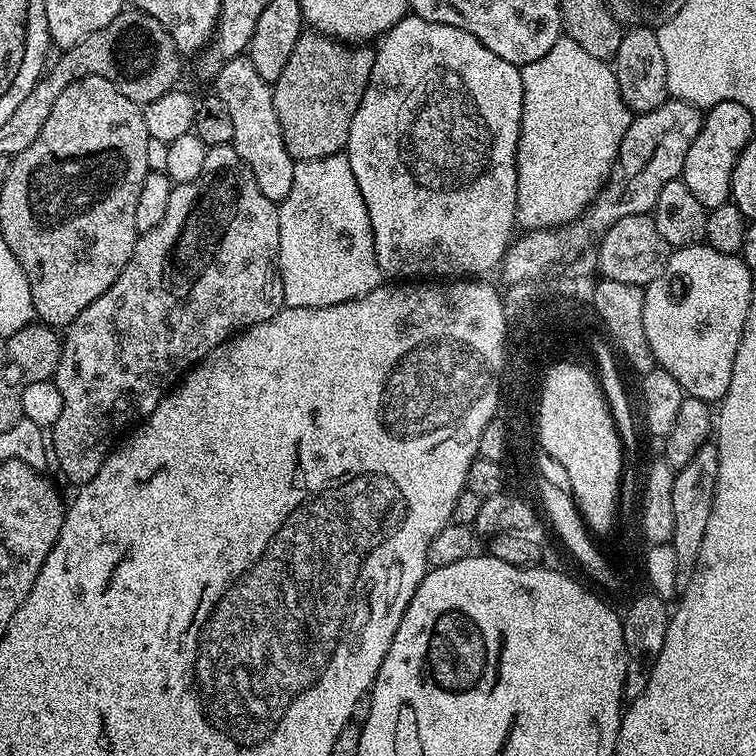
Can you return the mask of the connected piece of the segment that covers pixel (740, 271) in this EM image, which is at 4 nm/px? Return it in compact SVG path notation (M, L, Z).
M705 242L703 244L675 249L668 258L662 274L658 274L658 278L654 278L654 282L650 282L644 288L642 323L646 326L646 342L650 342L650 350L654 354L657 365L664 368L676 379L678 386L682 386L685 394L698 398L699 400L719 402L723 400L726 390L730 390L730 374L734 374L734 354L738 354L738 342L742 338L744 327L746 326L746 314L750 310L750 298L754 295L752 276L754 276L753 269L747 268L739 255L727 256L718 250L714 250Z

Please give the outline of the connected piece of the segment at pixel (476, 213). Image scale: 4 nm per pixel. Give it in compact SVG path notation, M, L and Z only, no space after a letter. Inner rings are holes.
M406 15L400 19L391 30L384 33L375 49L374 70L370 70L370 82L364 91L362 102L354 114L354 122L350 122L350 138L346 155L350 162L350 170L354 170L354 180L358 182L358 188L362 190L362 198L366 202L366 212L370 214L370 226L372 227L372 237L374 238L374 252L378 258L381 273L390 278L412 280L415 278L474 278L492 272L501 267L501 260L508 252L508 245L514 239L512 228L517 227L516 223L516 199L518 198L518 170L516 169L516 151L518 150L518 138L520 137L520 127L522 126L522 106L524 105L524 91L522 90L522 74L520 68L515 64L506 62L494 54L494 50L486 50L474 34L466 34L466 30L458 30L458 26L446 26L438 22L426 22L426 18L418 18L414 15Z

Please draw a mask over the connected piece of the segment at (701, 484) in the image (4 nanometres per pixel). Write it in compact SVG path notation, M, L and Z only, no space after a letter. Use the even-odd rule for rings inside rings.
M715 443L703 444L698 454L694 454L694 458L686 462L686 466L675 469L675 473L674 490L672 490L674 530L670 543L678 558L678 589L683 590L688 587L692 571L696 569L698 554L702 550L702 537L706 535L710 510L714 506L718 474L718 450Z

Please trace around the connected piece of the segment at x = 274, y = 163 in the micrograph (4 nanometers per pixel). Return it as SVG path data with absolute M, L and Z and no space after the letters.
M247 54L236 56L216 76L214 94L226 102L234 122L234 138L232 147L238 158L246 162L250 174L254 174L254 182L258 182L258 190L266 194L273 202L287 200L290 186L294 186L294 170L297 161L292 159L290 150L286 150L286 142L282 138L282 126L278 122L278 110L274 110L272 85L258 74L254 62L250 62Z

